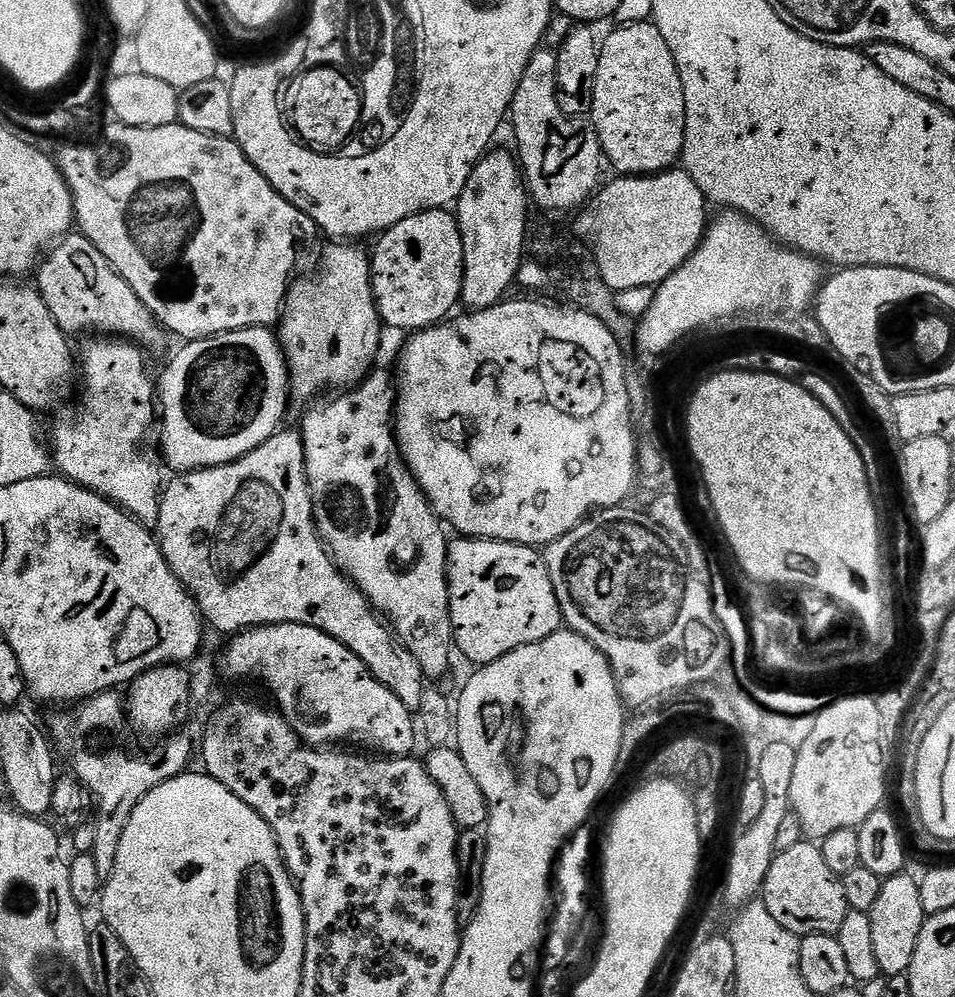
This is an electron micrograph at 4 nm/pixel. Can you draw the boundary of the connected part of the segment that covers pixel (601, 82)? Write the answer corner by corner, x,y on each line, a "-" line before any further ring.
651,22
640,24
625,24
613,27
613,32
608,37
603,37
600,44
600,57
598,58
598,78
594,82
594,98
590,123
595,128
600,139
600,150
605,161
608,160
617,169
617,173
626,176
652,176
656,172
666,172
680,160
684,149
684,135
686,134
686,94
682,94
682,78
678,74
678,66
674,62
674,54
670,54
670,46
666,46
666,38
656,29

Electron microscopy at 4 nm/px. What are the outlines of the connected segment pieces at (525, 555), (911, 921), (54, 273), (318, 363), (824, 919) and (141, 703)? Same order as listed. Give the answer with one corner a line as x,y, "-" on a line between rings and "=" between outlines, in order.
456,538
448,546
448,601
452,639
457,653
472,663
483,666
518,650
530,646
550,634
561,631
560,603
550,582
550,570
543,555
535,547
501,540
=
901,874
887,877
880,885
878,902
870,913
870,927
874,929
874,955
885,977
905,975
914,958
914,946
918,946
918,934
922,934
925,922
922,910
922,894
918,894
918,880
914,875
=
69,234
59,241
39,261
35,276
35,287
63,332
92,332
88,334
127,338
145,350
156,348
163,342
165,333
152,317
152,312
146,310
142,298
130,290
126,281
84,235
=
332,242
329,245
320,256
320,272
304,276
301,280
300,277
293,279
288,296
284,299
284,310
278,325
278,339
284,351
284,361
288,364
288,382
293,401
312,402
323,397
327,388
347,390
359,384
373,371
372,359
380,348
382,321
372,293
372,262
369,253
364,253
356,242
=
801,842
772,857
770,870
766,870
764,879
762,903
781,926
786,926
786,930
801,938
810,934
835,936
850,911
842,890
842,879
826,866
816,842
=
161,664
158,668
148,669
132,681
126,692
127,719
144,740
163,741
171,737
175,728
187,722
192,711
192,672
178,664

